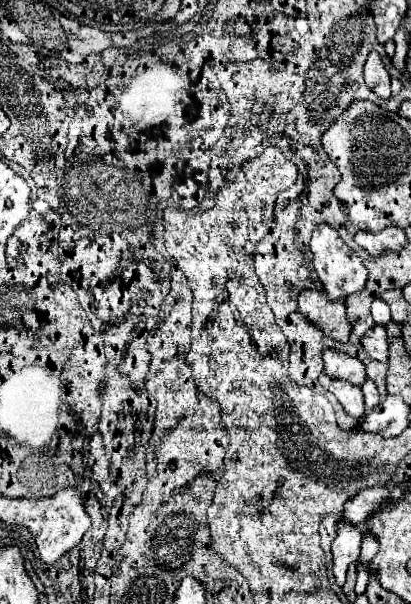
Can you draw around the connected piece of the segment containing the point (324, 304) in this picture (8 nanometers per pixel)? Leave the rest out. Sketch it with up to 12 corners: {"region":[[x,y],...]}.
{"region":[[298,293],[300,313],[326,335],[346,343],[352,325],[344,301]]}

